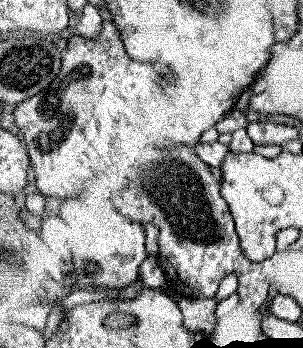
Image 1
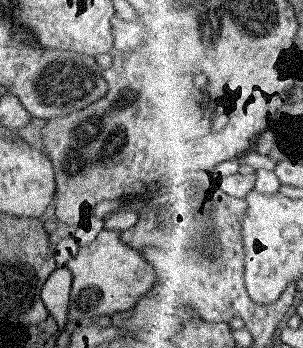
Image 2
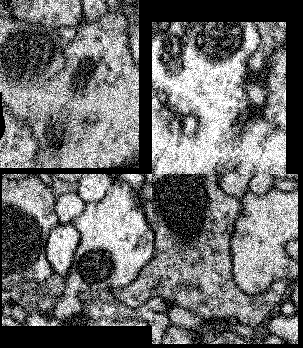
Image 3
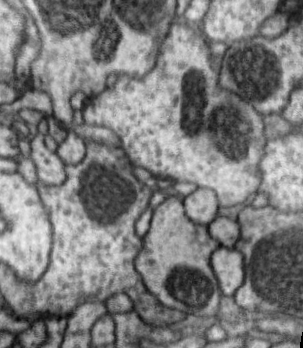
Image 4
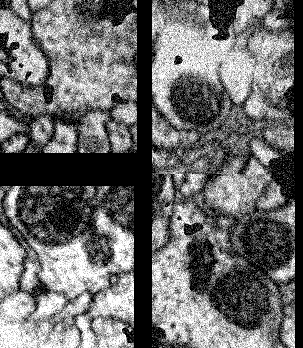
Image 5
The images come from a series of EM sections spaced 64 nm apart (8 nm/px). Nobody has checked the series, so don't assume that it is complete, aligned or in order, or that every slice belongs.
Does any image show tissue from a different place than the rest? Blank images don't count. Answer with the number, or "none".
none

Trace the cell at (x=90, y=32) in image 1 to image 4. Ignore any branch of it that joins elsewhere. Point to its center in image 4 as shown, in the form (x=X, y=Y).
(x=198, y=5)

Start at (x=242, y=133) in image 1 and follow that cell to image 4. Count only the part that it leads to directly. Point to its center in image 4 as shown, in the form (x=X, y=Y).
(x=26, y=168)

